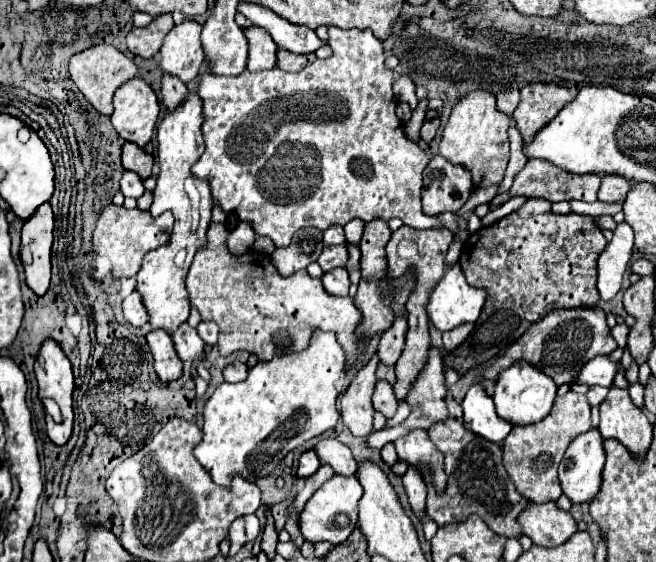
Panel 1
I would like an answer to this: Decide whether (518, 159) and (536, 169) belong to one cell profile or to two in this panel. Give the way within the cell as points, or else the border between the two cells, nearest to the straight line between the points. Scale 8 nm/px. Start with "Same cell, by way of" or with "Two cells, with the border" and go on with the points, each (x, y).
Two cells, with the border (508, 191), (511, 188), (515, 175), (527, 164), (528, 158)

